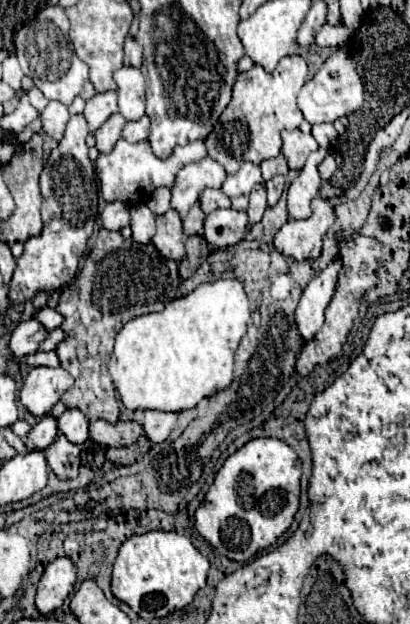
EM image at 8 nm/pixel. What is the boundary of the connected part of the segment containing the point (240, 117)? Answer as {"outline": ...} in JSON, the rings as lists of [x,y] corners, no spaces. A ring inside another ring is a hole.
{"outline":[[[288,55],[288,57],[280,59],[280,65],[272,73],[266,73],[260,65],[254,65],[246,73],[238,73],[236,83],[232,87],[232,101],[228,103],[228,107],[220,115],[218,125],[214,127],[214,131],[208,133],[208,137],[204,139],[208,155],[214,161],[218,161],[226,169],[228,175],[234,175],[244,161],[250,161],[250,163],[258,165],[264,159],[278,157],[280,149],[282,149],[280,131],[282,129],[298,129],[302,119],[304,119],[304,115],[300,113],[300,109],[296,105],[296,97],[298,97],[302,85],[306,83],[306,79],[308,79],[308,67],[306,67],[306,61],[300,55]]]}

